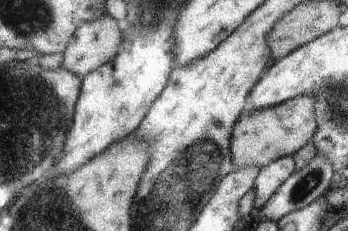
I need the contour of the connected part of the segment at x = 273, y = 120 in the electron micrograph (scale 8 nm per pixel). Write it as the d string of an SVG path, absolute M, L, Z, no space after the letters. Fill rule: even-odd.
M304 95L263 111L247 112L234 131L232 152L235 163L241 169L265 167L290 155L295 155L307 143L311 143L318 130L316 96Z

